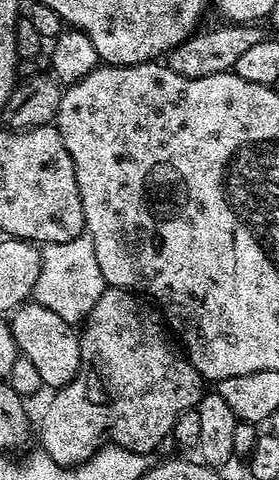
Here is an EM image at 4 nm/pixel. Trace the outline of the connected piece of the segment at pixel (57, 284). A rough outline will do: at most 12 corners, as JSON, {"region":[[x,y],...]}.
{"region":[[84,234],[42,249],[34,303],[86,321],[105,287]]}

